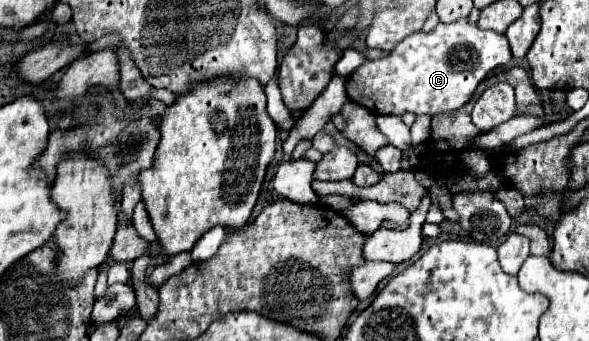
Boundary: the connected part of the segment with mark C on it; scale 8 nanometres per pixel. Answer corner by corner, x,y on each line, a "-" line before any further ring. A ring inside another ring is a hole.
463,18
453,24
437,24
437,28
429,34
415,32
407,36
403,42
399,42
389,56
381,60
369,60
355,74
347,78
347,94
357,104
369,108
373,114
403,116
405,112
413,112
419,116
419,114
453,112
459,110
467,100
471,100
477,84
487,76
487,72
511,62
511,58
513,54
503,34
491,30
479,30
475,24
469,24
467,18

